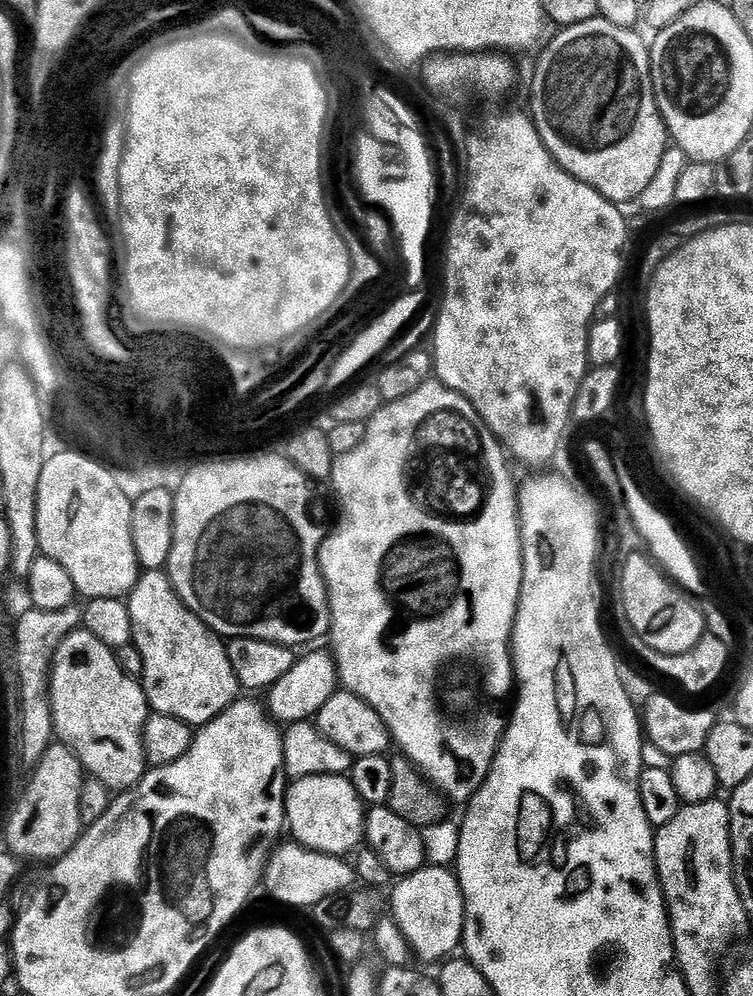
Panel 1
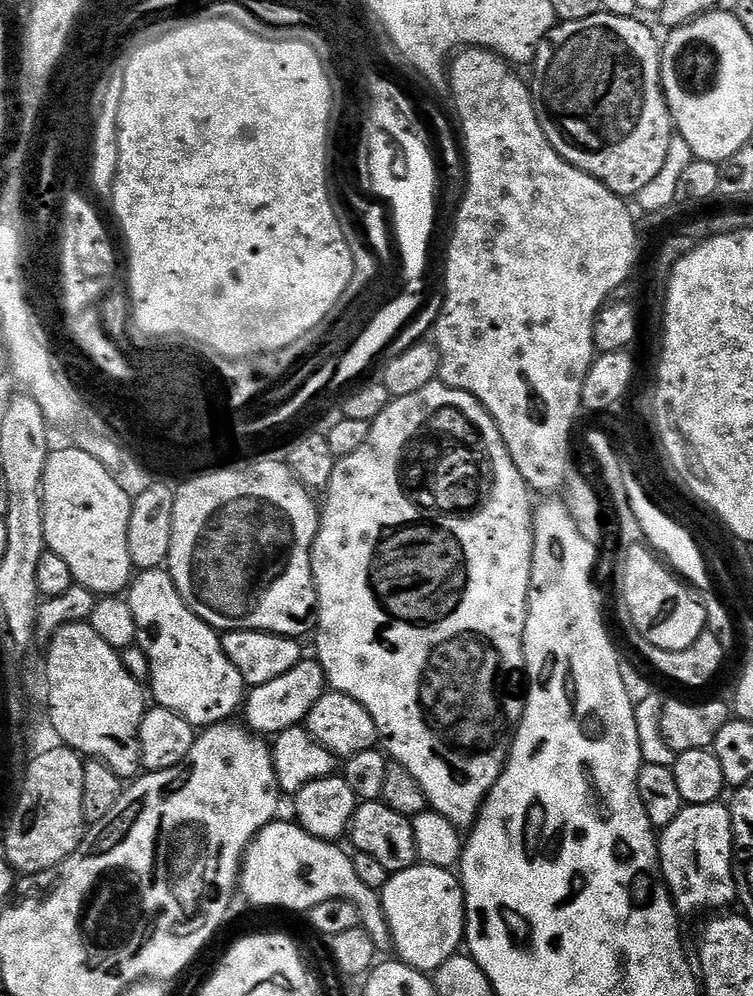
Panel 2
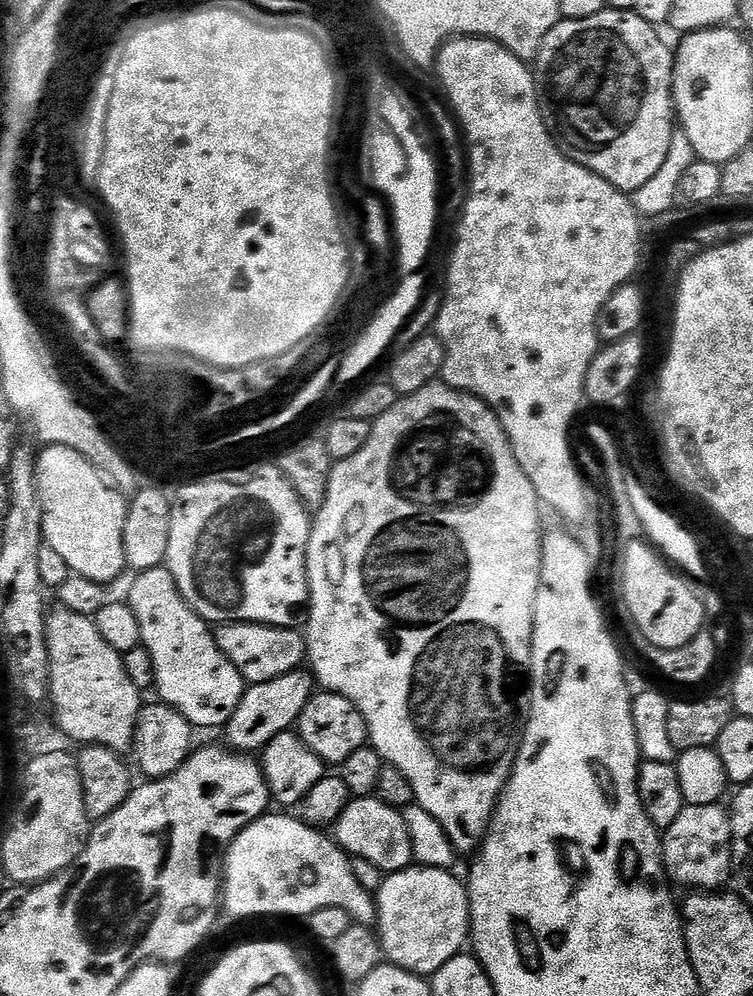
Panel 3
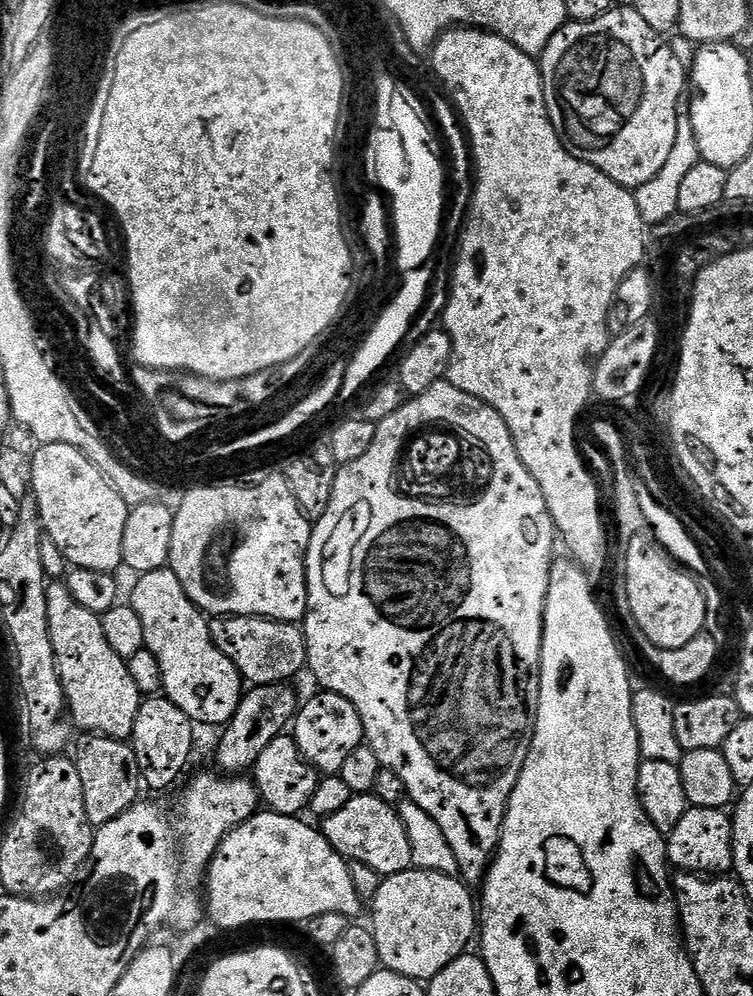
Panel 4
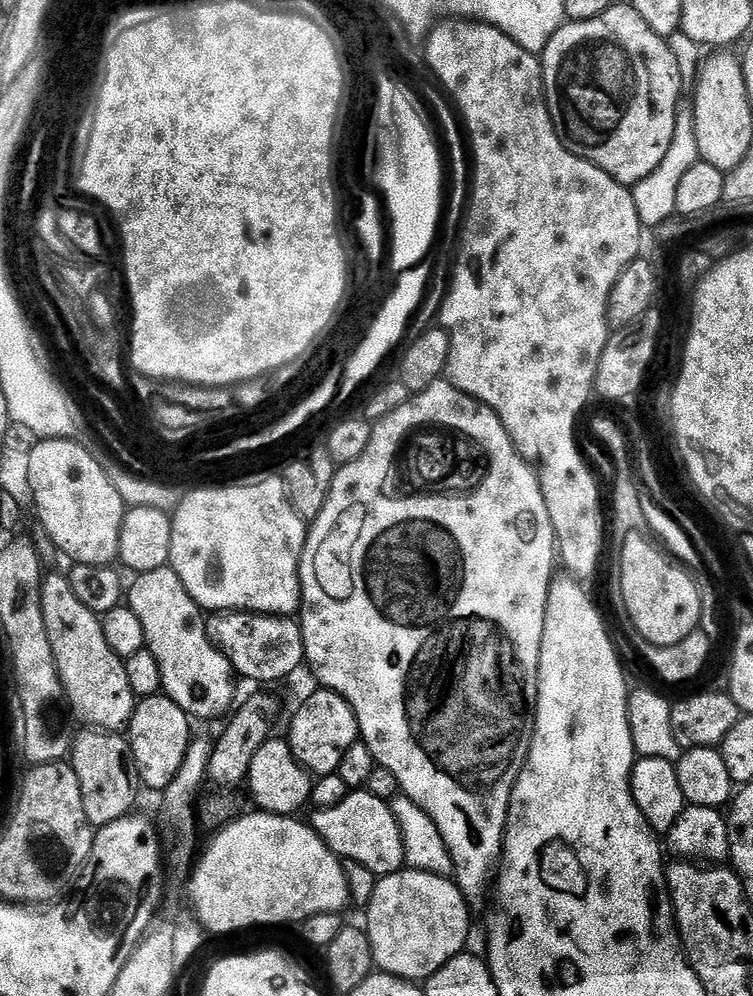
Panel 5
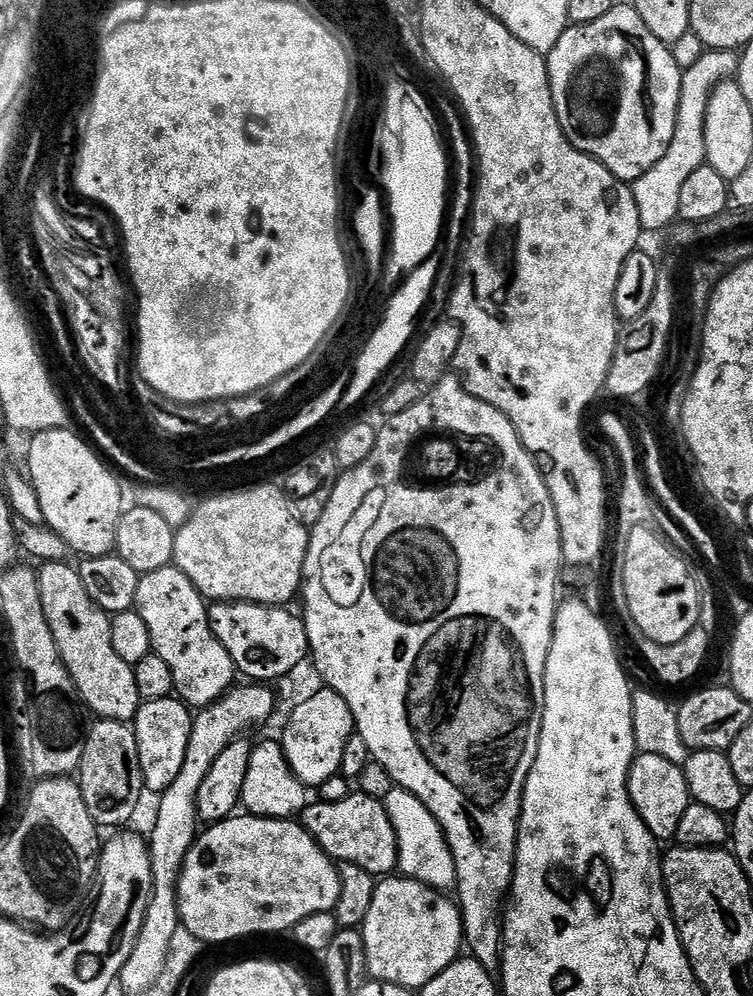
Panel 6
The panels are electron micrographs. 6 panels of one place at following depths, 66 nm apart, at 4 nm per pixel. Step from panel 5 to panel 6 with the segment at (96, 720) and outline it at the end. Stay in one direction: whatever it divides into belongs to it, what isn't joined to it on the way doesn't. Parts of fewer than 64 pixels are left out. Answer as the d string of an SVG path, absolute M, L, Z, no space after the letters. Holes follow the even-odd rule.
M44 562L38 568L38 590L42 594L42 610L46 614L46 622L50 622L50 634L54 634L54 642L70 678L74 678L74 686L84 699L84 707L93 717L101 720L123 720L132 722L140 709L141 698L138 694L138 682L134 682L134 667L122 662L114 650L114 642L110 642L110 626L112 616L103 612L86 594L86 586L82 586L82 578L71 563Z

